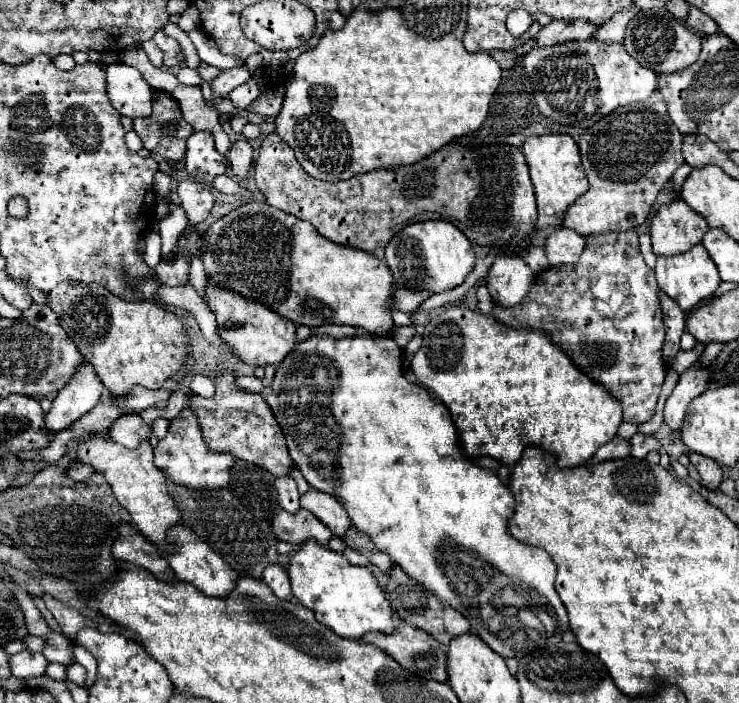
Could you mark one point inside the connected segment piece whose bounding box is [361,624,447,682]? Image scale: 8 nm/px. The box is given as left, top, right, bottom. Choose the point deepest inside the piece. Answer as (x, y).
(414, 649)

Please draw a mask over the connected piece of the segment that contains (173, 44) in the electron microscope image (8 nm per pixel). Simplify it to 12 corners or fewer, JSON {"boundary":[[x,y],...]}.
{"boundary":[[157,32],[155,44],[167,68],[179,66],[181,46],[175,38]]}

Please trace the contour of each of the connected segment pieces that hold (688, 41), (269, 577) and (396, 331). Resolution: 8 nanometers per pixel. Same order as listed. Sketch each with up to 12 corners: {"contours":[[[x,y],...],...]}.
{"contours":[[[667,14],[625,28],[625,50],[657,74],[679,72],[701,36]],[[269,564],[263,582],[275,596],[289,600],[291,582],[279,564]],[[414,326],[394,327],[393,340],[405,348],[405,344],[416,335]]]}

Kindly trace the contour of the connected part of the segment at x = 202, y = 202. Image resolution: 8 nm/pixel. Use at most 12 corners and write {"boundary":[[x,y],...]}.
{"boundary":[[193,180],[177,186],[189,228],[205,222],[215,204],[209,186]]}

